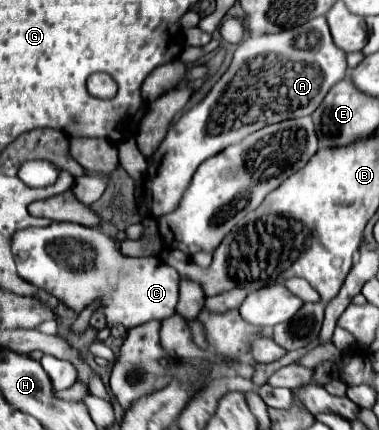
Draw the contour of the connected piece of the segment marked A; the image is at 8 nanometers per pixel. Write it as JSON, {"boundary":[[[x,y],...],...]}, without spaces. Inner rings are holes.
{"boundary":[[[324,17],[282,33],[244,37],[226,73],[202,101],[184,111],[176,123],[170,123],[164,141],[150,157],[144,180],[146,213],[150,217],[170,213],[204,159],[270,123],[312,115],[326,93],[344,79],[346,69],[346,53],[334,45]],[[272,97],[276,97],[276,107]]]}

